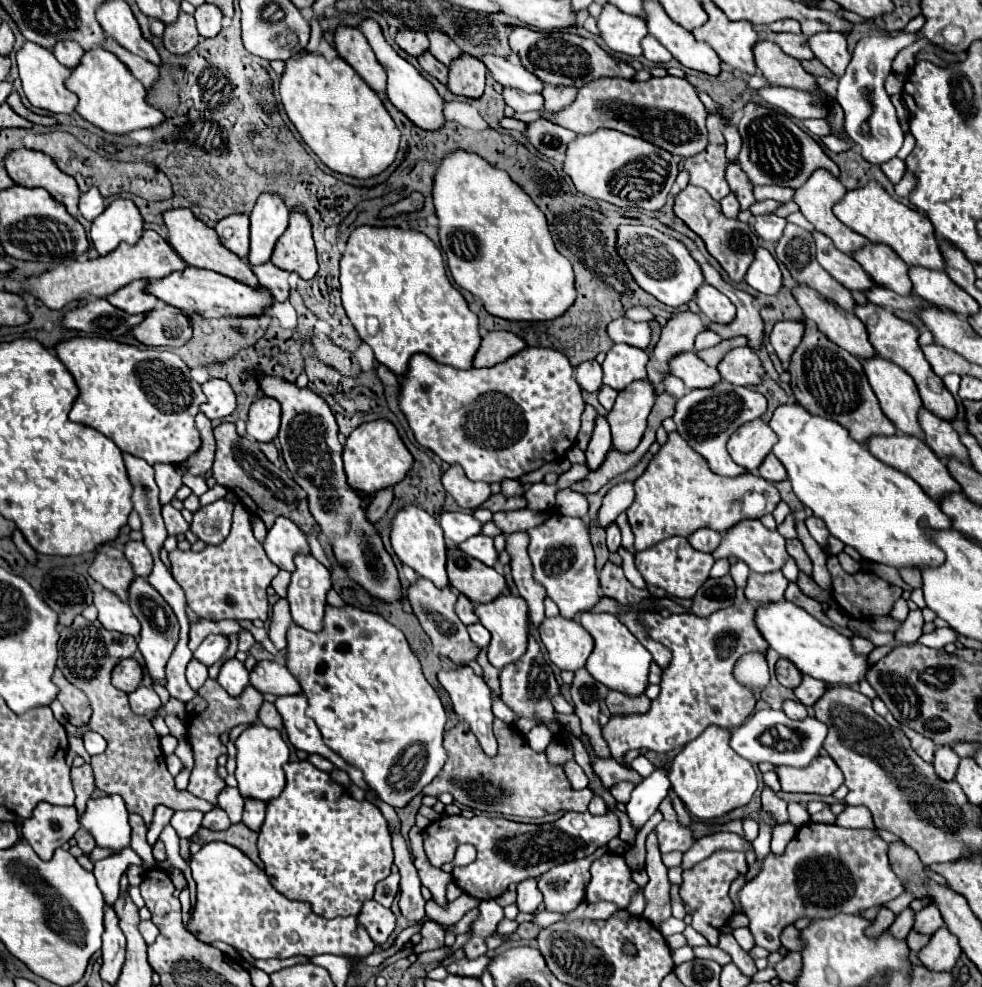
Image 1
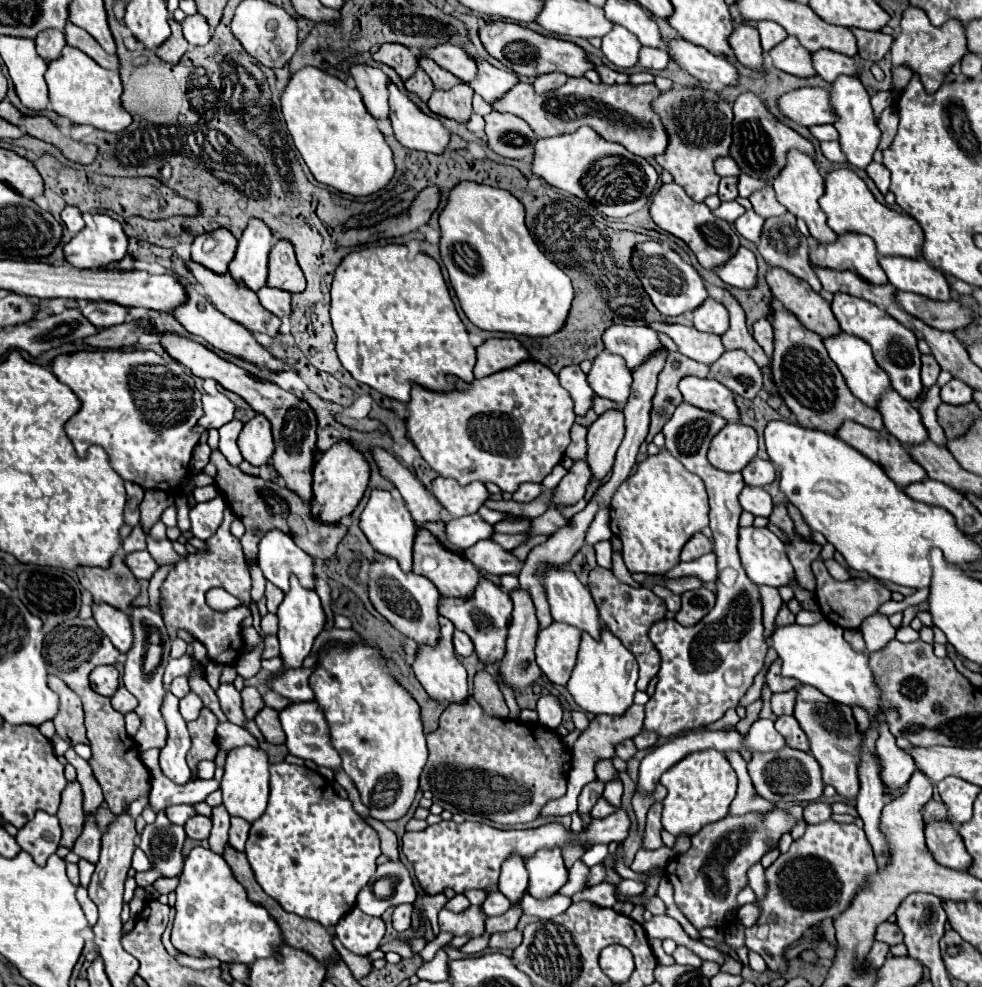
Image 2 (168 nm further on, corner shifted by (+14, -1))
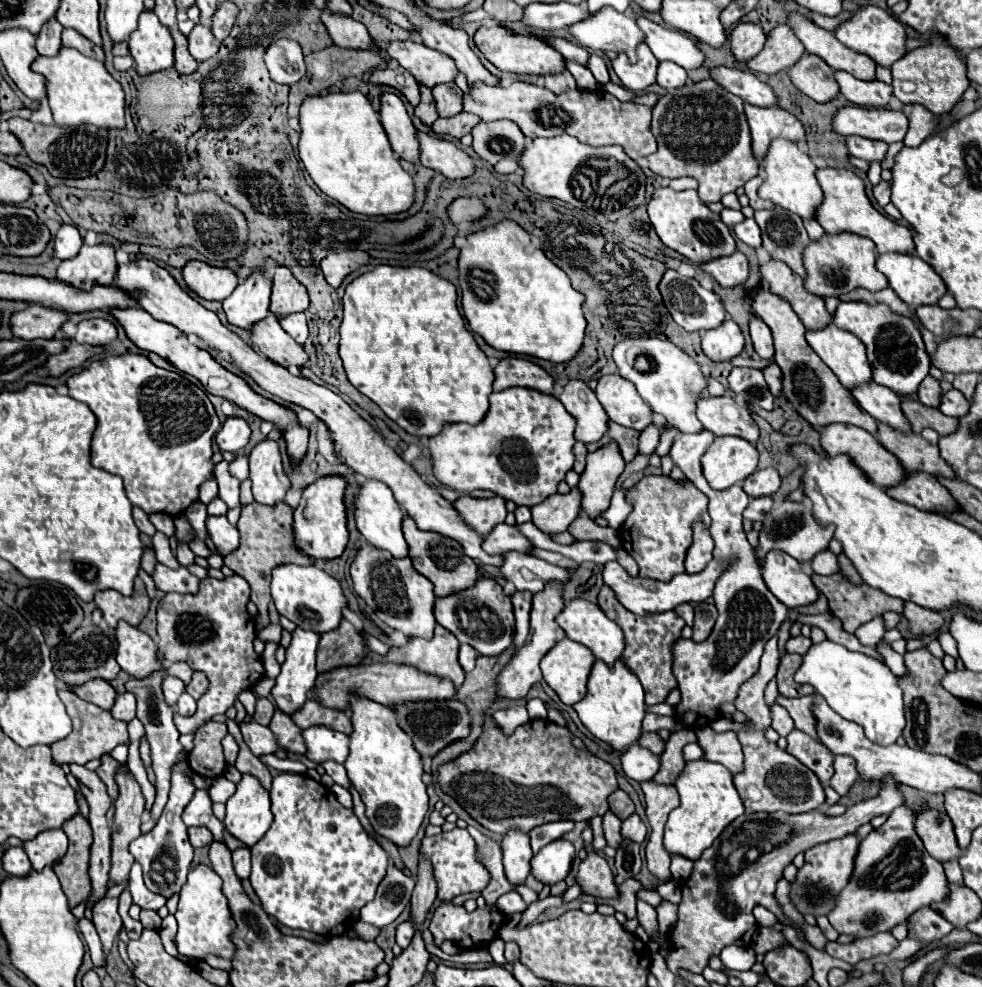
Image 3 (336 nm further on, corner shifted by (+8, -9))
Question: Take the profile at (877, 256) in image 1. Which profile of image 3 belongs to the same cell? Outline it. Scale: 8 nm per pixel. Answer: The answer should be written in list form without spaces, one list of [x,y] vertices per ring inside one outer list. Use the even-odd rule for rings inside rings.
[[[838,232],[838,234],[824,234],[818,240],[810,240],[806,250],[802,252],[804,258],[804,268],[806,268],[806,280],[804,288],[820,298],[826,296],[842,296],[848,294],[856,288],[866,288],[870,292],[884,290],[888,286],[886,276],[882,276],[874,268],[876,260],[876,248],[872,240],[866,240],[862,236],[854,236],[848,232]]]

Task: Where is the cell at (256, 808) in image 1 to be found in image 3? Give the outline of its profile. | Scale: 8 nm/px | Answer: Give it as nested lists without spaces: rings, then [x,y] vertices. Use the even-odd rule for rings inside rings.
[[[238,848],[232,852],[232,862],[234,862],[234,872],[240,880],[246,880],[250,876],[250,850],[248,848]]]

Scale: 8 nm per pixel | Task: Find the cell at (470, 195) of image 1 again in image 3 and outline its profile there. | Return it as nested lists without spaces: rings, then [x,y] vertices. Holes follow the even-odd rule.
[[[504,220],[494,228],[470,234],[468,244],[472,248],[462,248],[460,252],[460,288],[462,288],[462,308],[470,328],[480,334],[488,346],[520,356],[532,356],[550,360],[554,364],[570,362],[584,342],[586,318],[582,314],[584,296],[576,292],[564,270],[552,264],[542,250],[530,246],[530,234],[524,232],[516,222]]]

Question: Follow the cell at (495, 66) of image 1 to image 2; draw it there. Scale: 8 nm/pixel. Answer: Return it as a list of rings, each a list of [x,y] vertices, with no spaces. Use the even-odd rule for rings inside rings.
[[[442,44],[440,48],[430,48],[422,52],[424,56],[436,60],[442,68],[450,70],[454,76],[458,76],[464,82],[472,82],[476,80],[476,72],[478,72],[478,64],[476,60],[460,46],[452,46],[452,44]]]

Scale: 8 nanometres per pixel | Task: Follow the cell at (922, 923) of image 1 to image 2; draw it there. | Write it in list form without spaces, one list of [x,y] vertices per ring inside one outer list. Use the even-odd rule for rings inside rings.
[[[884,922],[884,924],[880,924],[878,926],[878,930],[876,930],[876,940],[884,940],[886,944],[900,944],[902,942],[902,938],[904,938],[904,934],[900,932],[900,928],[898,928],[898,924],[894,922]]]

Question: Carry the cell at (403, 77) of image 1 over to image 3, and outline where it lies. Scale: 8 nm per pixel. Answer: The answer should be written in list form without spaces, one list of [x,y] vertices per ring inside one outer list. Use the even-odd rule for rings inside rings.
[[[420,134],[420,162],[426,168],[438,170],[448,180],[462,180],[474,174],[474,160],[456,144],[438,136]]]

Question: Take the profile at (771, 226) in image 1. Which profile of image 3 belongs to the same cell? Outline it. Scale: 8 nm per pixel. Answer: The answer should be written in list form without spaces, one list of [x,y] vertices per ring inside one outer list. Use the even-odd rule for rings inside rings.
[[[752,218],[736,224],[736,226],[734,226],[734,234],[736,234],[742,242],[746,242],[748,246],[752,246],[752,248],[760,248],[760,246],[762,246],[760,228],[758,228],[758,224],[756,224]]]

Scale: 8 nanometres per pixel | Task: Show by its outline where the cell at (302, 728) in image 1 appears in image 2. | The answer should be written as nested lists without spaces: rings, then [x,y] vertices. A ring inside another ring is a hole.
[[[292,702],[284,710],[280,710],[280,724],[286,734],[286,748],[290,754],[312,760],[318,766],[326,766],[330,770],[340,770],[340,756],[338,752],[328,744],[328,724],[324,724],[324,716],[320,716],[320,708],[316,708],[316,702]]]

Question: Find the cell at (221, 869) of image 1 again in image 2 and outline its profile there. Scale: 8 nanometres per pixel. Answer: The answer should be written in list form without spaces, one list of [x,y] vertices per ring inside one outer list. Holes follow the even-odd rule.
[[[196,846],[186,856],[176,888],[172,944],[192,956],[206,952],[222,962],[252,964],[270,956],[280,960],[280,952],[276,948],[284,946],[284,936],[270,912],[262,904],[256,904],[248,898],[246,888],[236,882],[236,876],[226,860],[210,848]]]

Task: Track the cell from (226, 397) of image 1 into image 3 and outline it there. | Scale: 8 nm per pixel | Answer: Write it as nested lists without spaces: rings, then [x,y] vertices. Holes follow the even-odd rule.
[[[228,418],[216,434],[216,444],[222,452],[240,452],[250,440],[250,426],[242,418]]]

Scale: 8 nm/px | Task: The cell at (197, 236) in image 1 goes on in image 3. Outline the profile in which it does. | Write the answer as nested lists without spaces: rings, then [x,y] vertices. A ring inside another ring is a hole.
[[[268,316],[254,326],[252,342],[262,356],[284,368],[308,366],[308,354],[304,352],[304,348],[296,344],[296,340],[290,340],[286,332],[282,332],[282,326],[278,324],[278,320],[274,320],[274,316]]]

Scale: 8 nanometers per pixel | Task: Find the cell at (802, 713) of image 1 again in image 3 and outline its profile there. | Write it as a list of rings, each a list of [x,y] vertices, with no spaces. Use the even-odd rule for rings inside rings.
[[[800,730],[790,732],[790,736],[786,740],[788,740],[786,752],[796,756],[804,766],[808,766],[822,784],[826,784],[832,778],[834,756],[826,746],[818,744],[818,740],[814,740],[812,736],[808,736]]]

